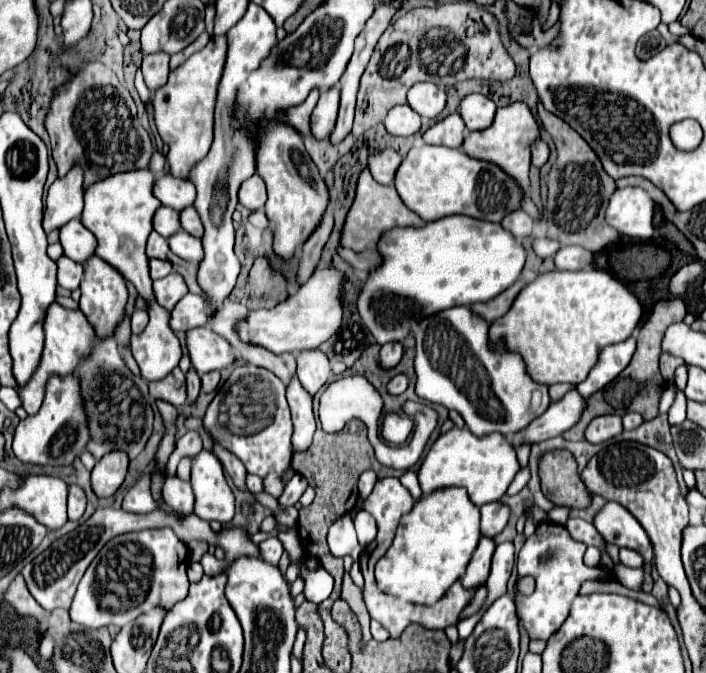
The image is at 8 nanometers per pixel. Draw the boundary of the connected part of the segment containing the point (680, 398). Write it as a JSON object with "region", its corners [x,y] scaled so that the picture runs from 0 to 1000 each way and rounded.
{"region":[[[962,581],[953,605],[948,608],[948,629],[950,629],[950,632],[965,632],[965,629],[970,626],[970,605],[973,605],[970,587]]]}

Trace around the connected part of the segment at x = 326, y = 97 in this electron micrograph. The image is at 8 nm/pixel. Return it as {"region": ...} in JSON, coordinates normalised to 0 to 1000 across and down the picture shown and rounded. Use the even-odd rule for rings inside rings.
{"region":[[[480,129],[460,132],[452,144],[452,153],[443,162],[441,174],[441,192],[449,207],[458,207],[469,201],[475,180],[477,180],[477,162],[480,162]]]}

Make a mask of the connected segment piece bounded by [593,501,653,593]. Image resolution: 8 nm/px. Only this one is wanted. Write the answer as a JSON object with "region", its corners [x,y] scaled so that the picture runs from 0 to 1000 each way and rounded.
{"region":[[[863,744],[843,768],[840,774],[843,786],[854,795],[860,807],[868,807],[874,813],[888,813],[902,819],[914,831],[914,863],[911,863],[911,878],[919,881],[925,872],[925,810],[922,801],[916,798],[914,786],[908,777],[877,747]]]}

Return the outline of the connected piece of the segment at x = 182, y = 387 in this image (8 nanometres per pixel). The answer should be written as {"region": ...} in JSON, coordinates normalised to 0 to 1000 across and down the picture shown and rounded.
{"region":[[[248,545],[234,563],[214,566],[211,569],[211,584],[220,593],[231,593],[231,596],[245,599],[248,605],[256,605],[265,596],[262,554],[254,545]]]}

